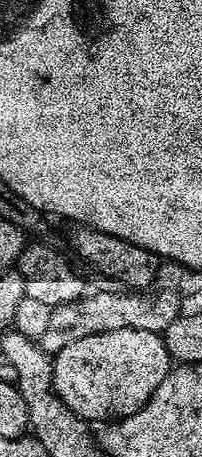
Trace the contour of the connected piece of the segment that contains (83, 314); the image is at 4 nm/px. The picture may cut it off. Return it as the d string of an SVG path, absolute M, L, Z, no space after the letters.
M160 287L158 291L148 294L143 290L126 290L123 293L105 293L99 290L95 292L96 296L88 294L80 300L59 304L51 309L49 327L45 334L39 336L37 343L47 353L56 354L75 339L101 334L103 331L130 328L162 334L166 328L173 326L173 322L184 311L185 300L178 291L170 288Z

